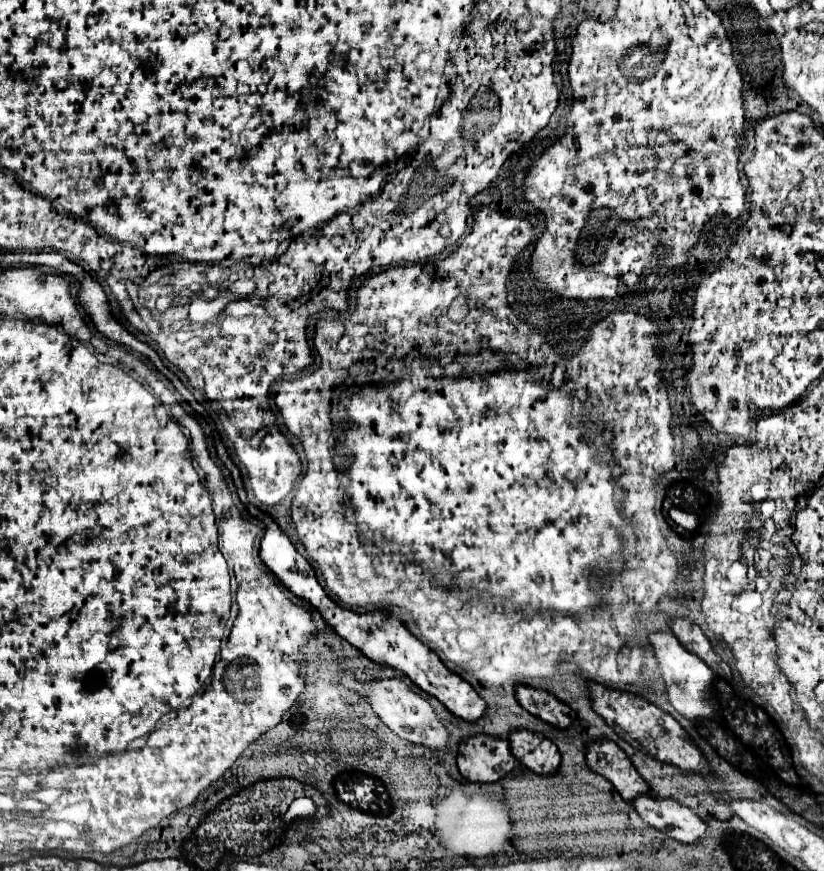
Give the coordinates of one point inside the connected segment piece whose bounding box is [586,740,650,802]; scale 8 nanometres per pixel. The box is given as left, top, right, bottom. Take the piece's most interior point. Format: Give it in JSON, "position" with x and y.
{"position":[605,757]}

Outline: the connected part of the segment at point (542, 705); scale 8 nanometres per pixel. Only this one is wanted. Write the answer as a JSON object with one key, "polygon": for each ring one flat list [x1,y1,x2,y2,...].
{"polygon":[[520,684,520,686,516,686,516,700,530,714,542,718,544,722,548,722,552,726,568,728,572,722,572,710,546,690]]}

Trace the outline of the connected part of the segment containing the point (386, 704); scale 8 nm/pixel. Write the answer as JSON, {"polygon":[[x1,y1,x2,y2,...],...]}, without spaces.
{"polygon":[[340,672,340,682,344,688,356,692,358,696,362,696,372,710,376,712,376,716,392,730,396,732,400,738,412,742,412,744,422,744,428,746,432,750,444,750,446,742,448,742,448,730,444,728,444,724,438,720,438,716,434,714,432,706,416,692,410,690,410,686,402,680,396,678,384,678,384,680,372,680,368,684,358,682,356,676,352,672]]}

